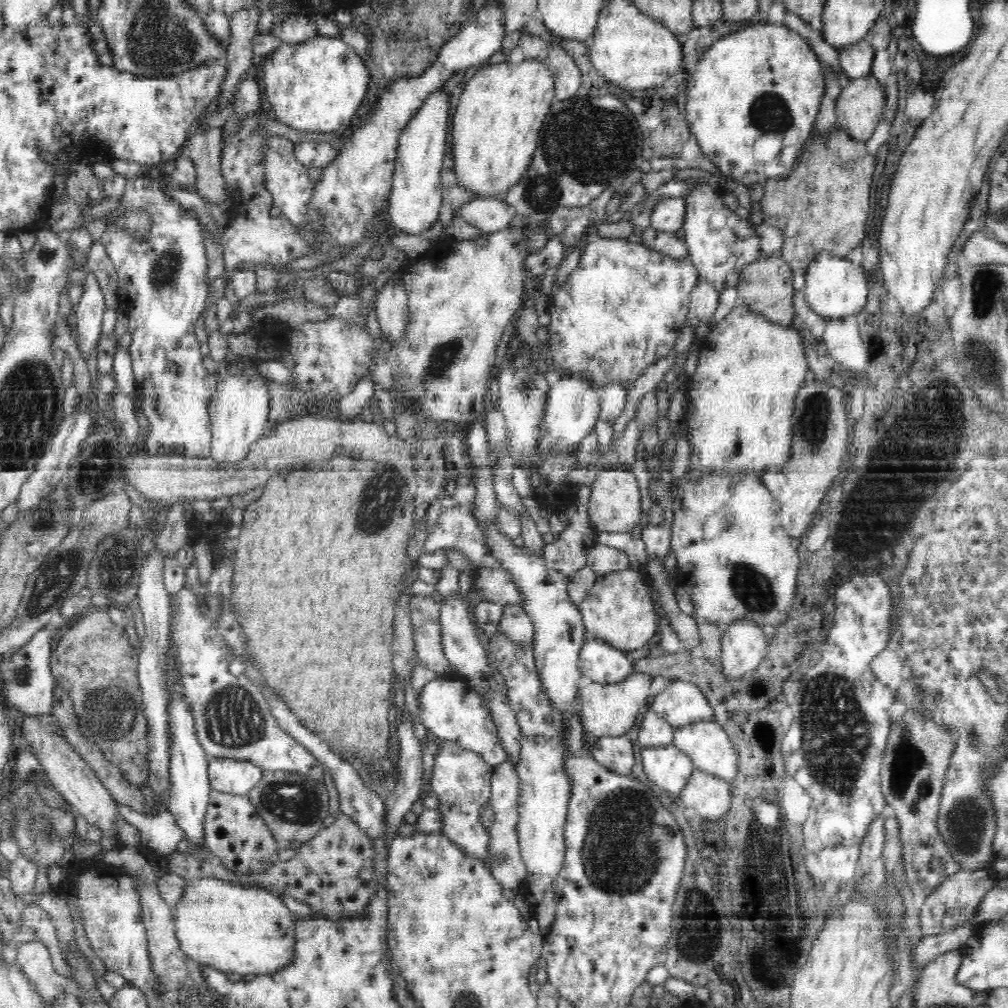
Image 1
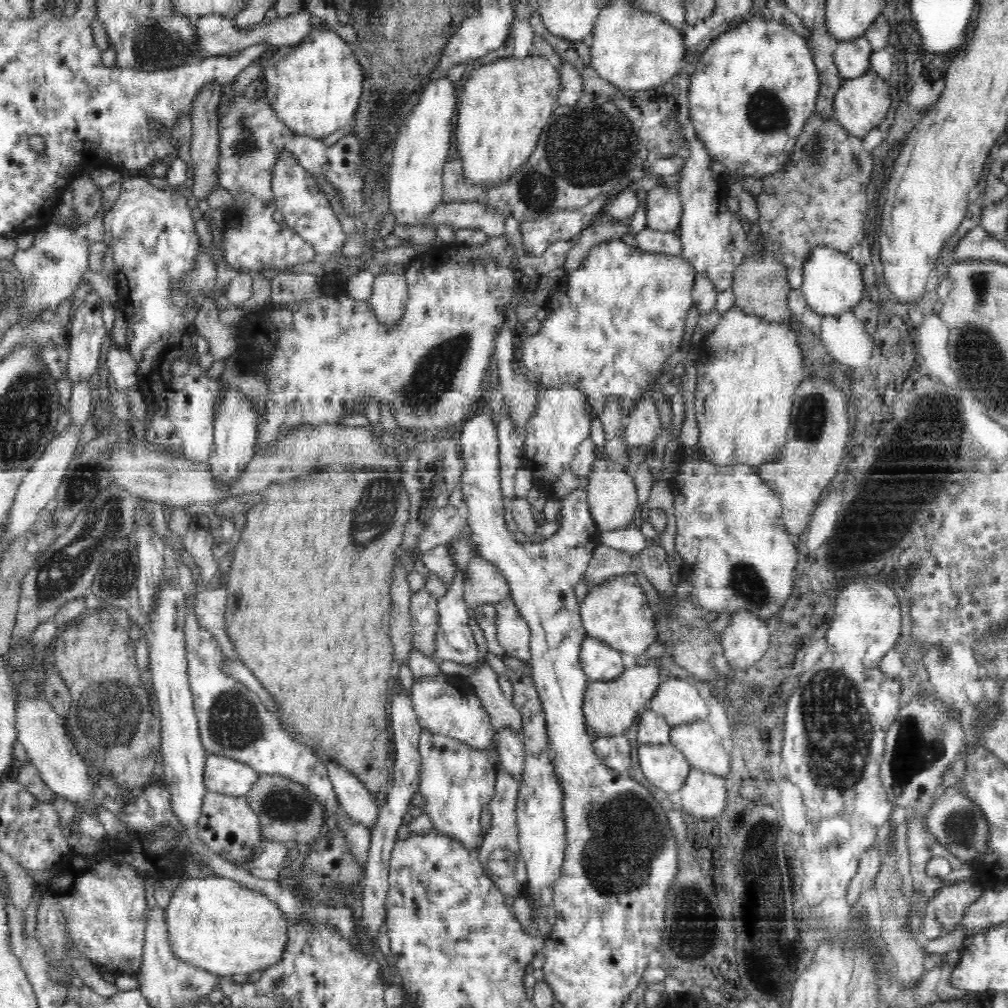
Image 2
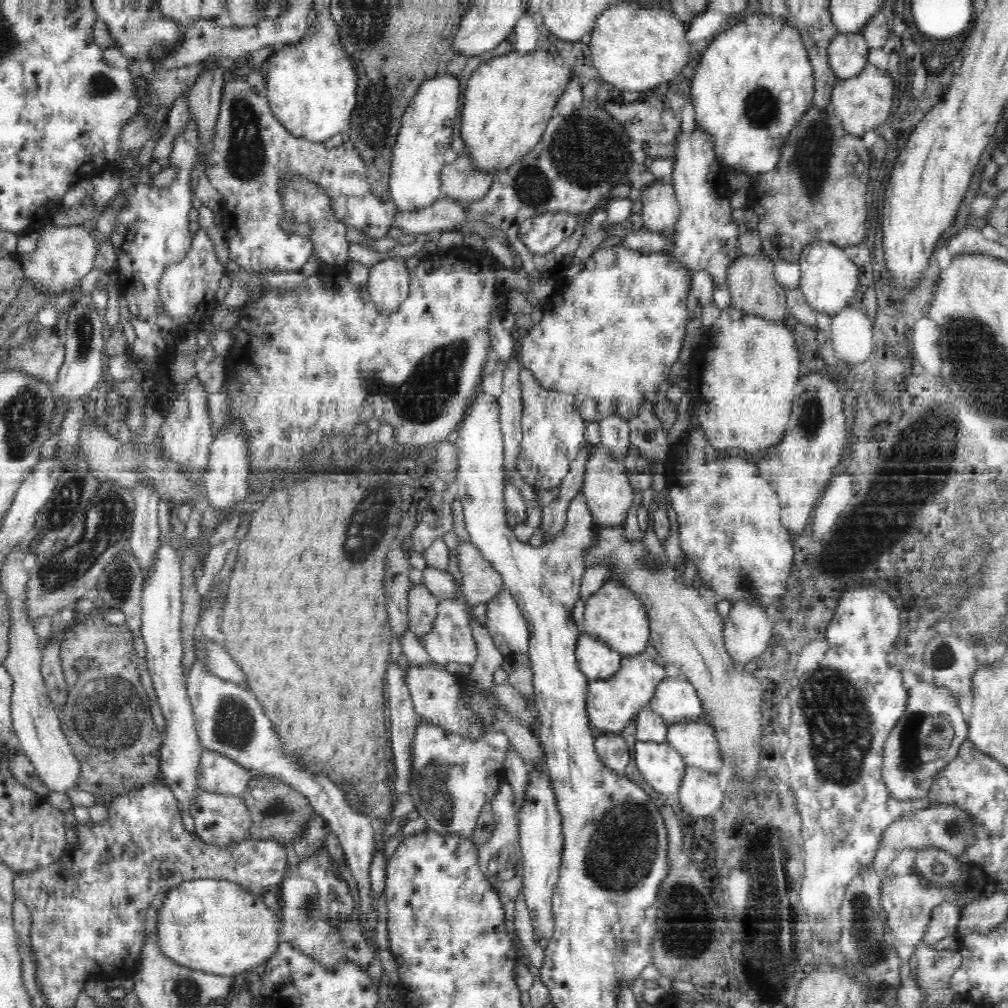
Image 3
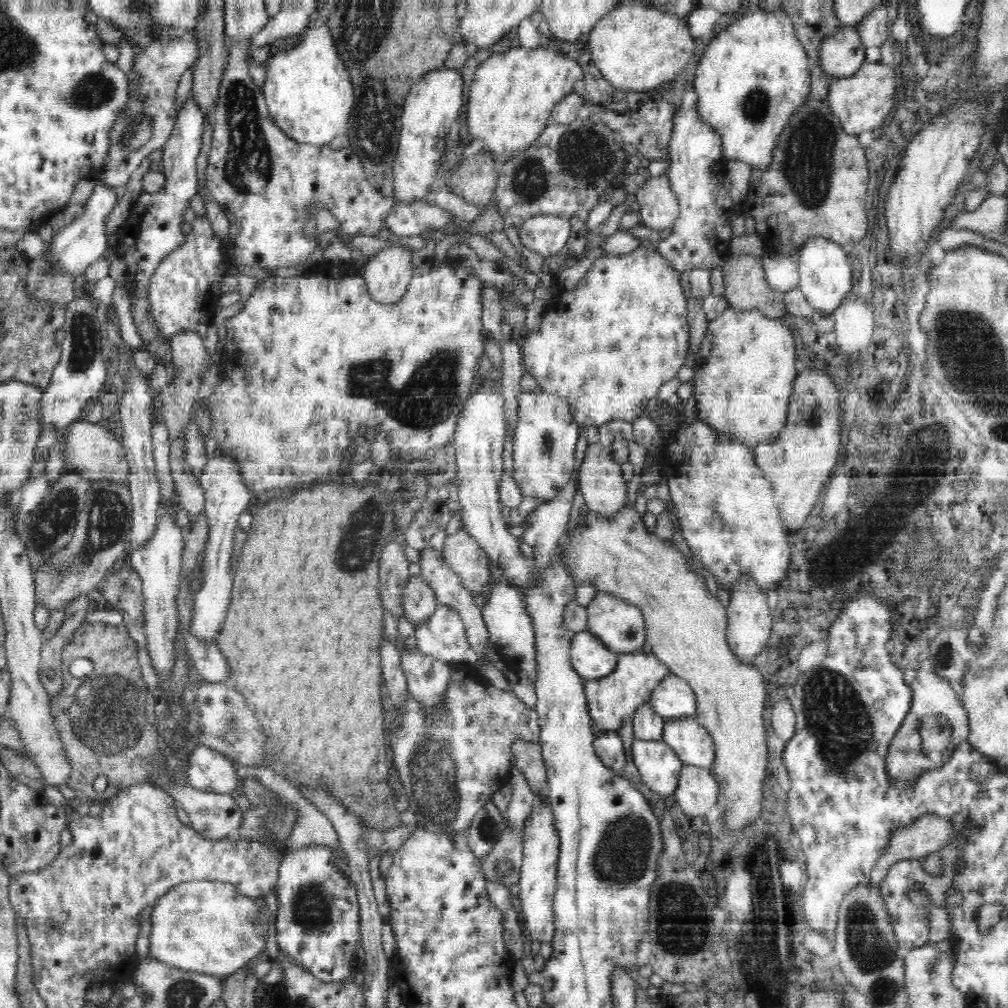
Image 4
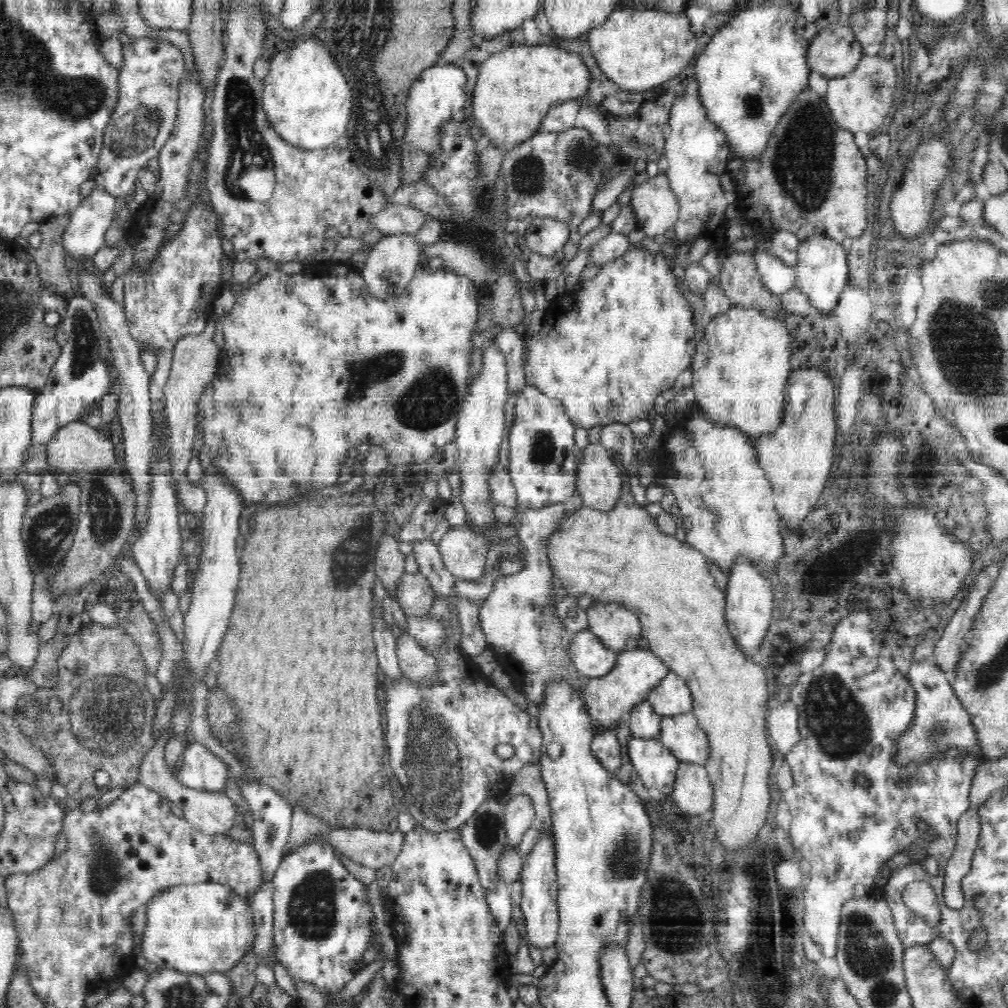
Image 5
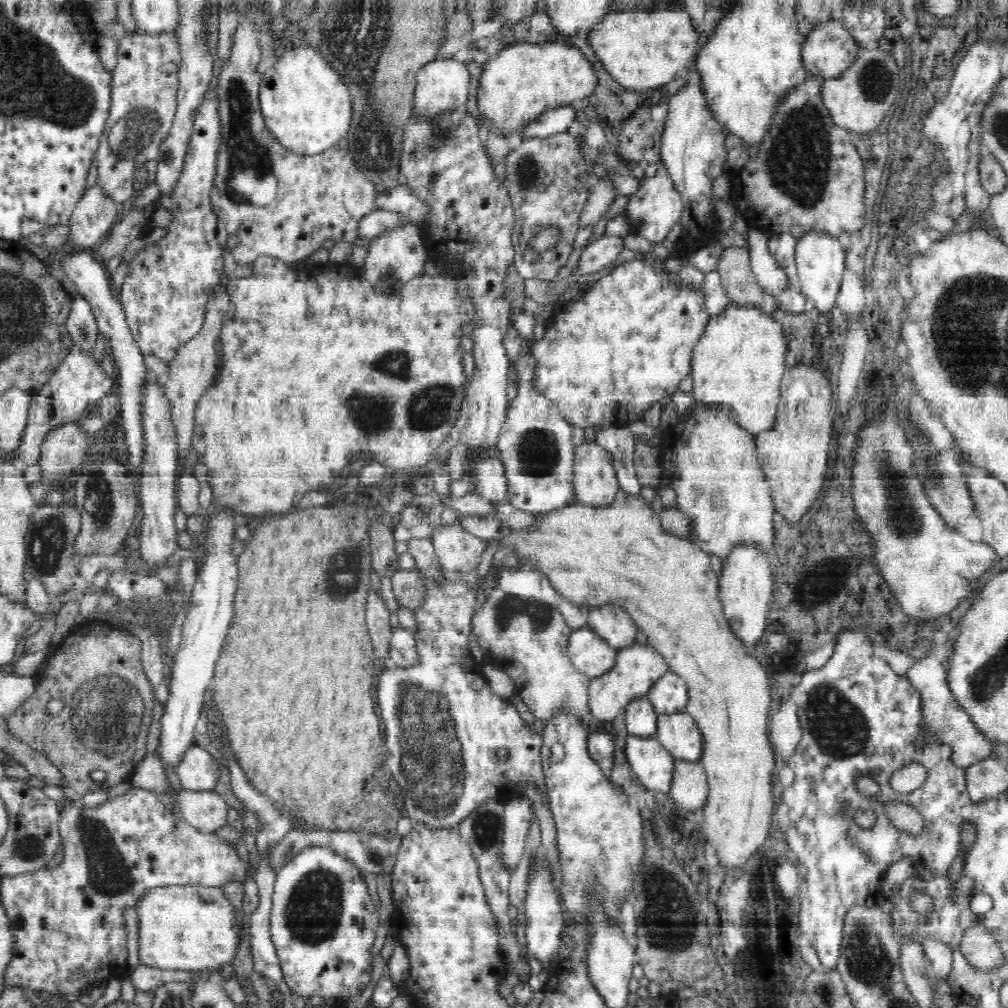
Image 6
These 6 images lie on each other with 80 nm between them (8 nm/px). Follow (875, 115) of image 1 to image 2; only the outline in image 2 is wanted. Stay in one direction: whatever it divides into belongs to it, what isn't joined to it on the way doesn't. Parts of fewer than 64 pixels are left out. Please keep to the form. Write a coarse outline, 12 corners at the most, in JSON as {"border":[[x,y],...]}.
{"border":[[872,69],[846,79],[835,118],[863,139],[886,118],[890,84]]}

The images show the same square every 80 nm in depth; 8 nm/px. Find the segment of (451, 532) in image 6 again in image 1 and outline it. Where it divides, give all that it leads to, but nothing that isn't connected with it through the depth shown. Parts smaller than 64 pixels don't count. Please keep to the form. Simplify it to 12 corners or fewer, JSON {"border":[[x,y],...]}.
{"border":[[480,567],[470,573],[474,589],[466,604],[520,605],[508,571]]}

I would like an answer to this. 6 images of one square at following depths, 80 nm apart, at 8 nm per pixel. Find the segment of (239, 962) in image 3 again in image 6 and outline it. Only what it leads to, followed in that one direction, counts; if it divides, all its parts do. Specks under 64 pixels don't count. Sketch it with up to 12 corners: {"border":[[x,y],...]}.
{"border":[[218,886],[150,889],[140,965],[203,972],[235,957]]}

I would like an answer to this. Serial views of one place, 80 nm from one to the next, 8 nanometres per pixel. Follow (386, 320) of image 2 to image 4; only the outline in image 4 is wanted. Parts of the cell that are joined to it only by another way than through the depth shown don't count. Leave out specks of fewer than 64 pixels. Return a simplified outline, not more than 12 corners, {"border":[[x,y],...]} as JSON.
{"border":[[390,246],[363,266],[367,291],[380,306],[405,296],[412,250]]}

